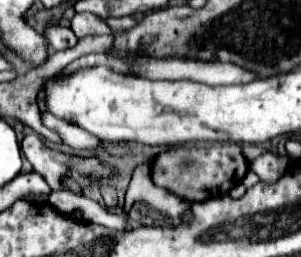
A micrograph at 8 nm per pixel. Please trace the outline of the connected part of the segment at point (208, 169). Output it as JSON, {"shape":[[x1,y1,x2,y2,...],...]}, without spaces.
{"shape":[[219,143,213,147,171,147,155,157,151,181,181,199,195,203,229,193,231,187,241,183,247,171,249,163,237,143]]}

